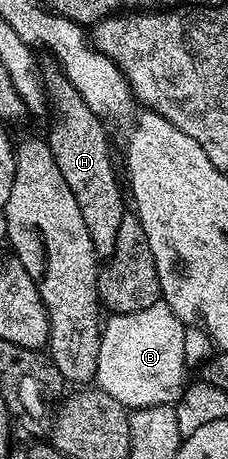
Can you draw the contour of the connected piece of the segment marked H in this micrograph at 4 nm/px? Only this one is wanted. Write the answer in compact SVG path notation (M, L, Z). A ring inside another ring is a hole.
M74 90L66 91L54 91L50 97L53 112L55 108L55 126L51 133L46 133L45 139L69 190L73 190L73 198L77 198L77 207L85 218L89 238L93 238L95 255L106 258L113 254L113 248L117 246L117 234L125 214L125 188L120 173L119 176L115 173L115 164L111 161L108 125L93 114L93 110L89 110L85 98L78 96Z

